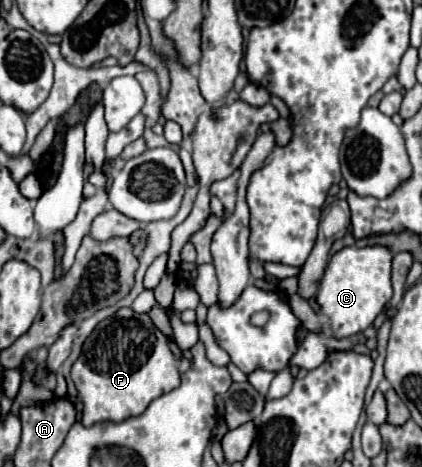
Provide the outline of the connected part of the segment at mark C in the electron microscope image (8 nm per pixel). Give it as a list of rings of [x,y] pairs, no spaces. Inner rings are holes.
[[[343,247],[337,251],[319,281],[317,303],[327,317],[327,329],[335,339],[345,339],[365,331],[383,311],[393,295],[391,289],[391,251],[387,247]]]

